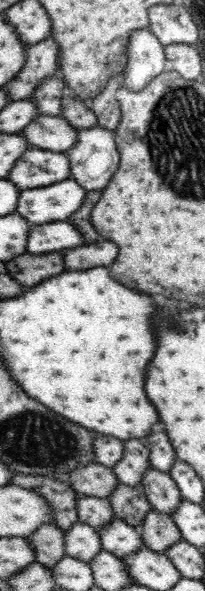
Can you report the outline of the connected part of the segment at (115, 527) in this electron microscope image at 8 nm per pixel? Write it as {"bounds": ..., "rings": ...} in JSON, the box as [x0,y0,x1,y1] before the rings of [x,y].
{"bounds":[96,519,145,560],"rings":[[[115,519],[104,527],[96,527],[96,530],[102,540],[102,549],[113,553],[121,560],[145,547],[138,528],[132,527],[120,519]]]}

